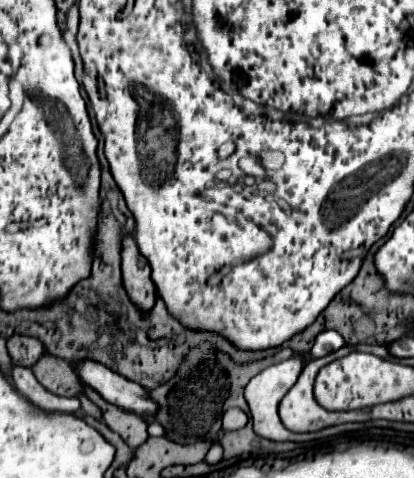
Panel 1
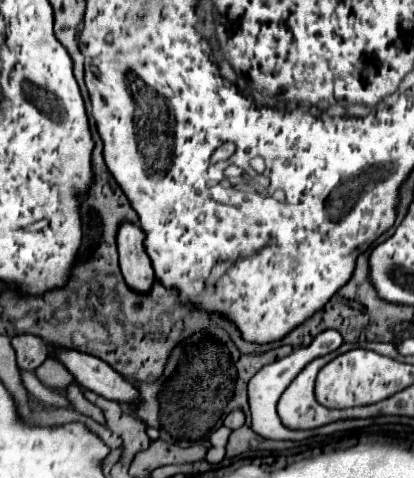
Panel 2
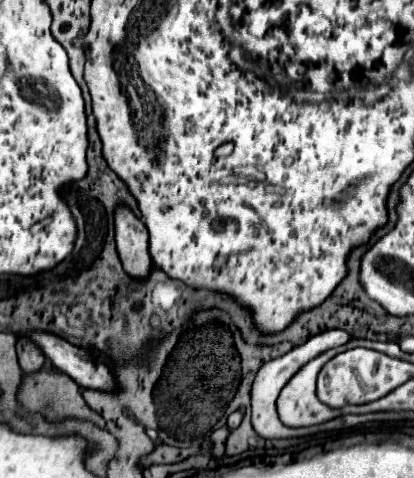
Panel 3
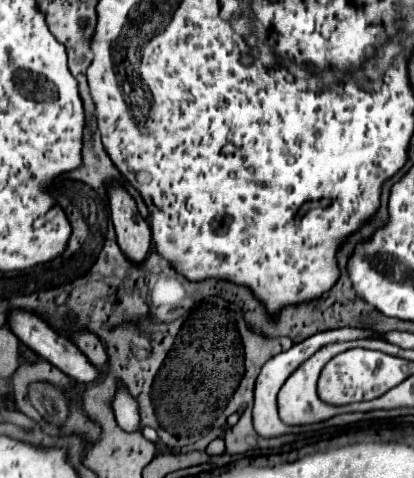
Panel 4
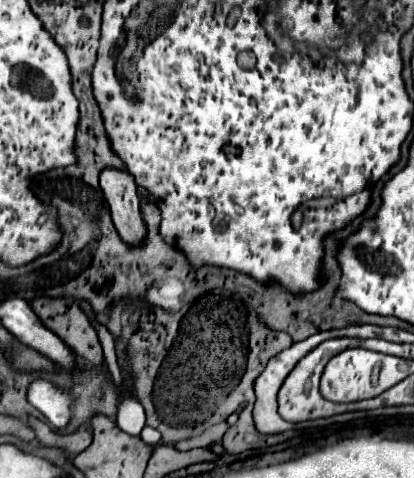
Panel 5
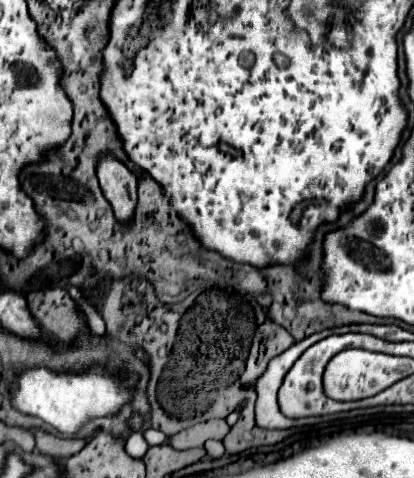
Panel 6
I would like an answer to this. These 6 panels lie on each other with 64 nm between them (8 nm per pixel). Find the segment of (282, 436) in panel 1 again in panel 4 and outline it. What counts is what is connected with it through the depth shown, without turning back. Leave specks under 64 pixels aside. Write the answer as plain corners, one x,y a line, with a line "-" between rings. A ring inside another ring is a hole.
339,328
328,330
328,332
318,332
316,336
310,336
308,340
304,340
304,342
300,342
300,344
294,344
290,350
280,352
280,354
274,356
272,360
268,360
268,364
264,364
264,368
262,368
262,372
260,372
258,380
256,380
256,390
254,390
254,398
256,398
256,400
254,400
254,412
252,412
252,416
254,416
254,428
256,428
256,432
258,432
260,436
264,436
264,438
272,438
272,436
282,436
282,434
288,434
288,432
296,432
296,428
284,424
284,422
278,418
278,408
276,408
276,394
278,394
278,390
282,388
282,384
286,382
286,378
288,378
312,352
320,350
322,346
326,346
326,344
330,344
330,342
351,341
354,340
354,338
376,338
376,334
370,332
370,330
360,330
360,328

